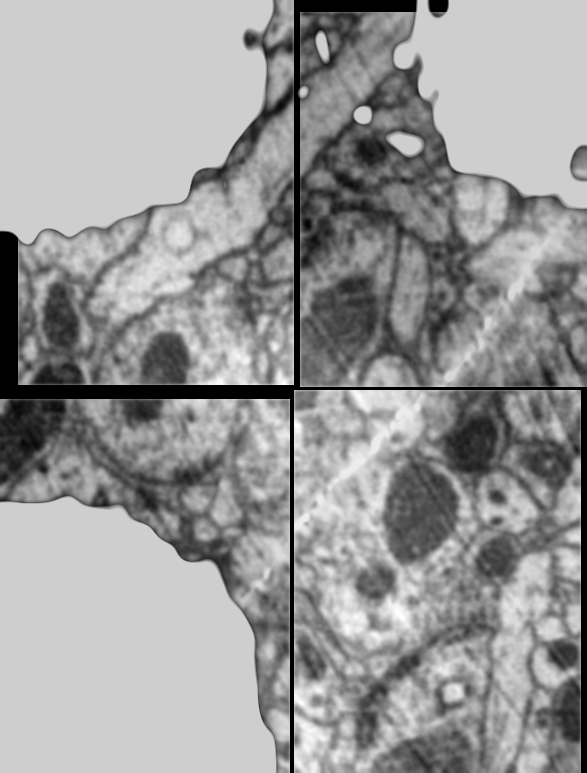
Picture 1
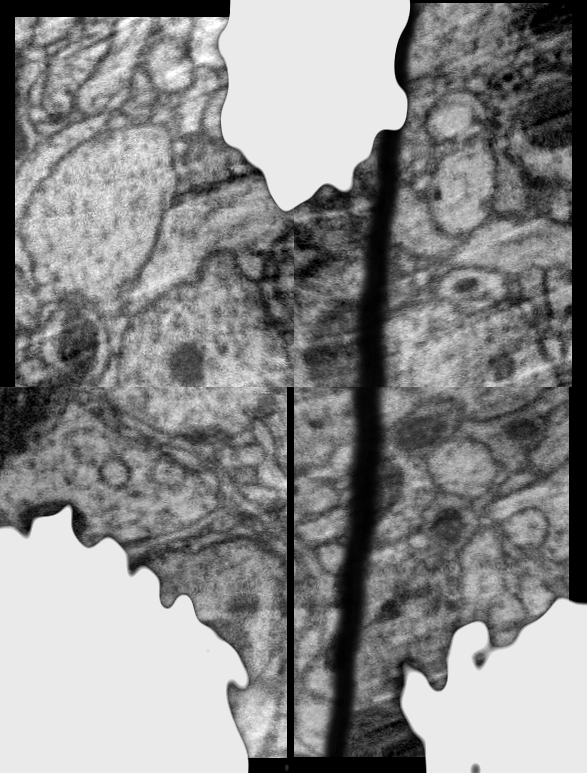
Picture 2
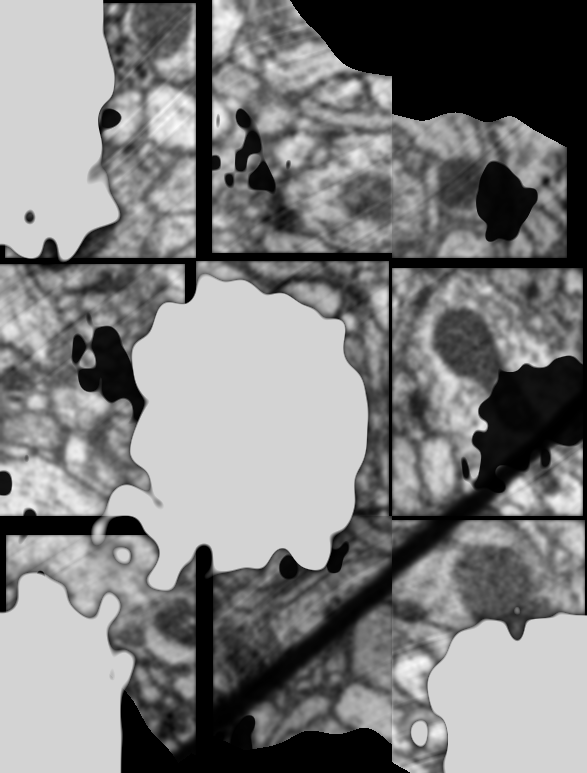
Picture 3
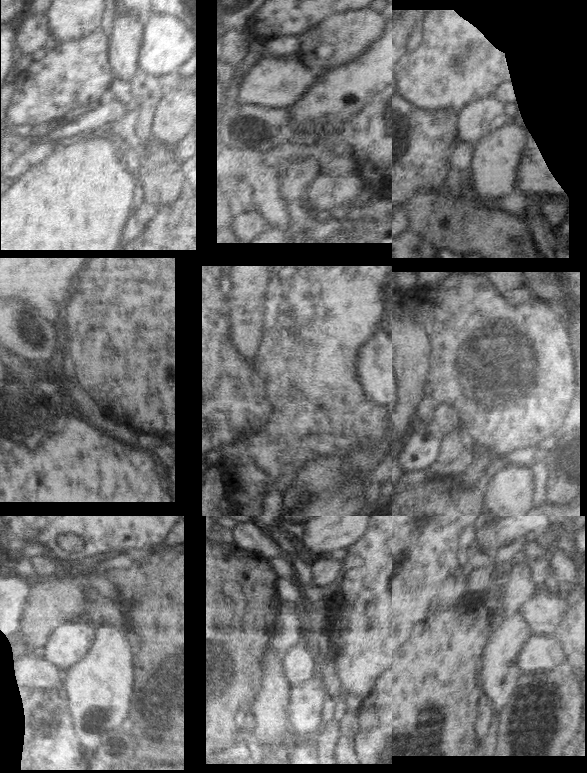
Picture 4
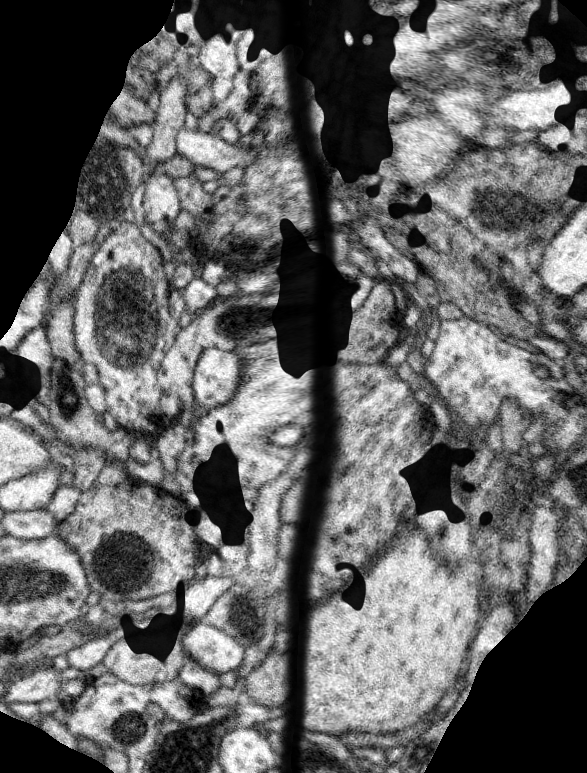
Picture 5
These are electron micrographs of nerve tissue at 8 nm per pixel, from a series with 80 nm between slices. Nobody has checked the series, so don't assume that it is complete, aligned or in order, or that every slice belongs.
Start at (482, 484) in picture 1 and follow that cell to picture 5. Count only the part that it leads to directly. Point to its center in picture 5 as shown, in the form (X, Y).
(160, 199)

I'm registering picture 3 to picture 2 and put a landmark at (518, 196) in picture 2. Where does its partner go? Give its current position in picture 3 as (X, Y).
(227, 74)

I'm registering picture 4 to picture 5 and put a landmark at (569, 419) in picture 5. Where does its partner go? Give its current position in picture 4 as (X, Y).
(10, 489)

